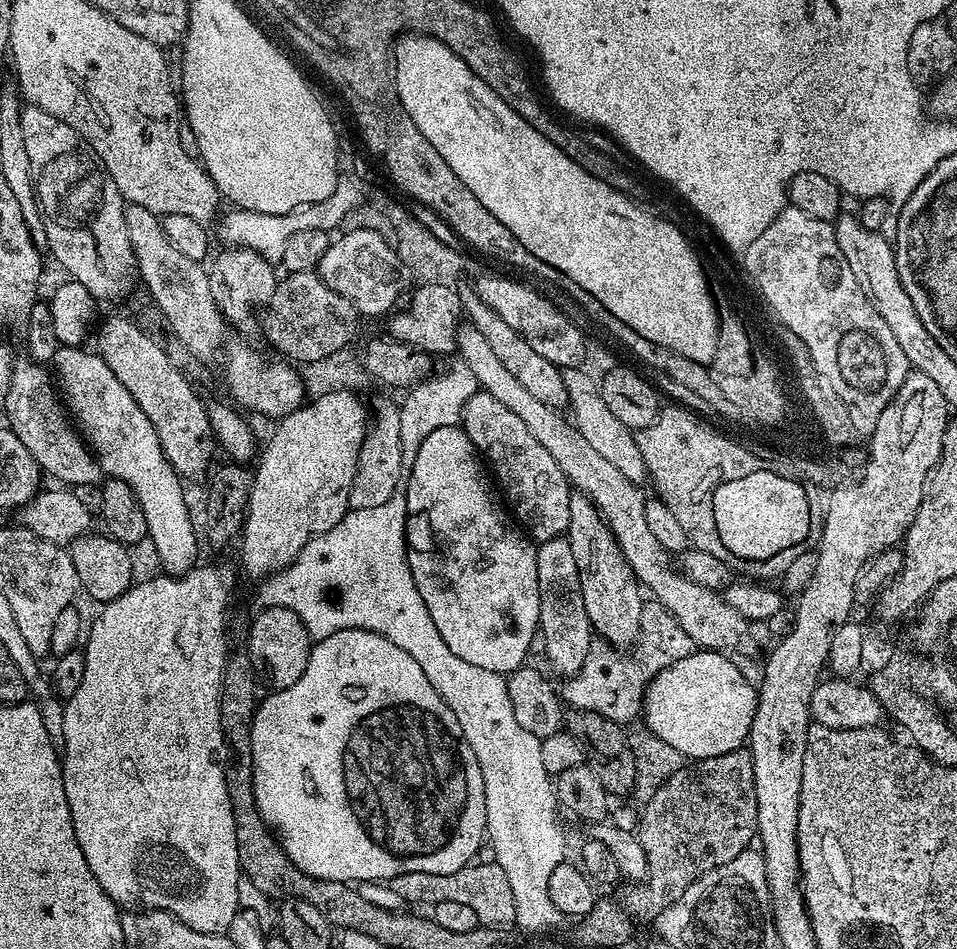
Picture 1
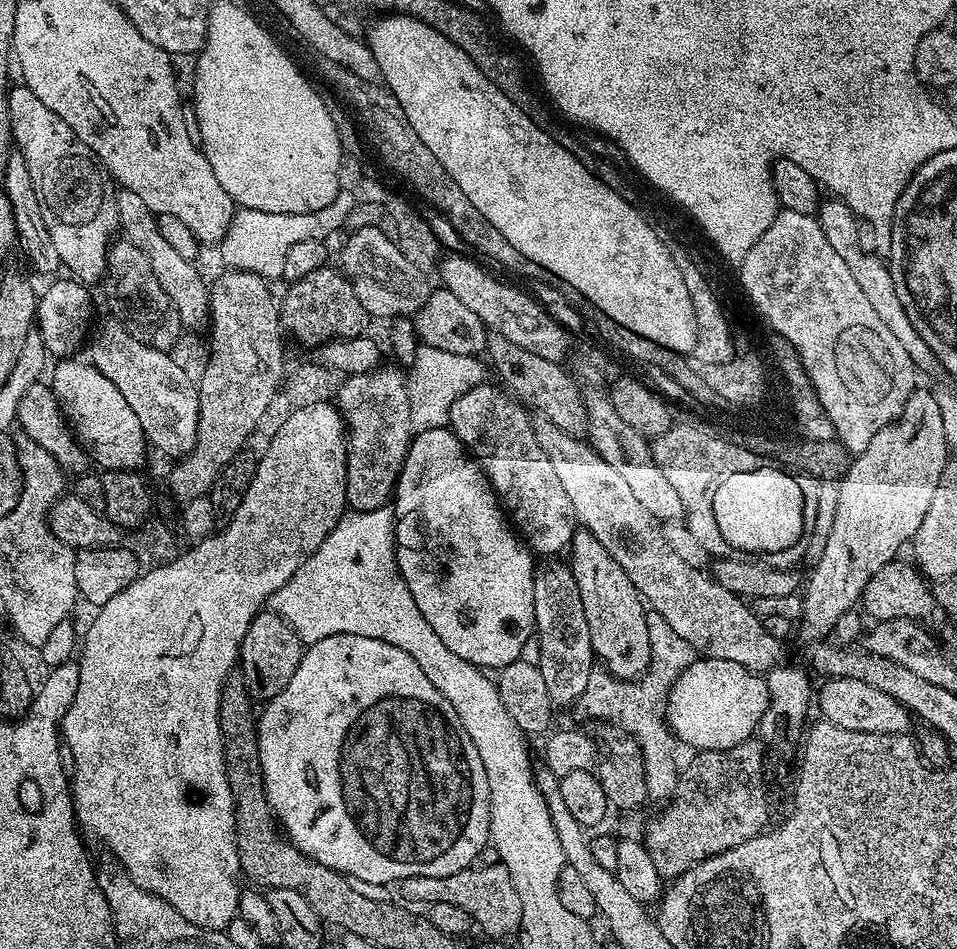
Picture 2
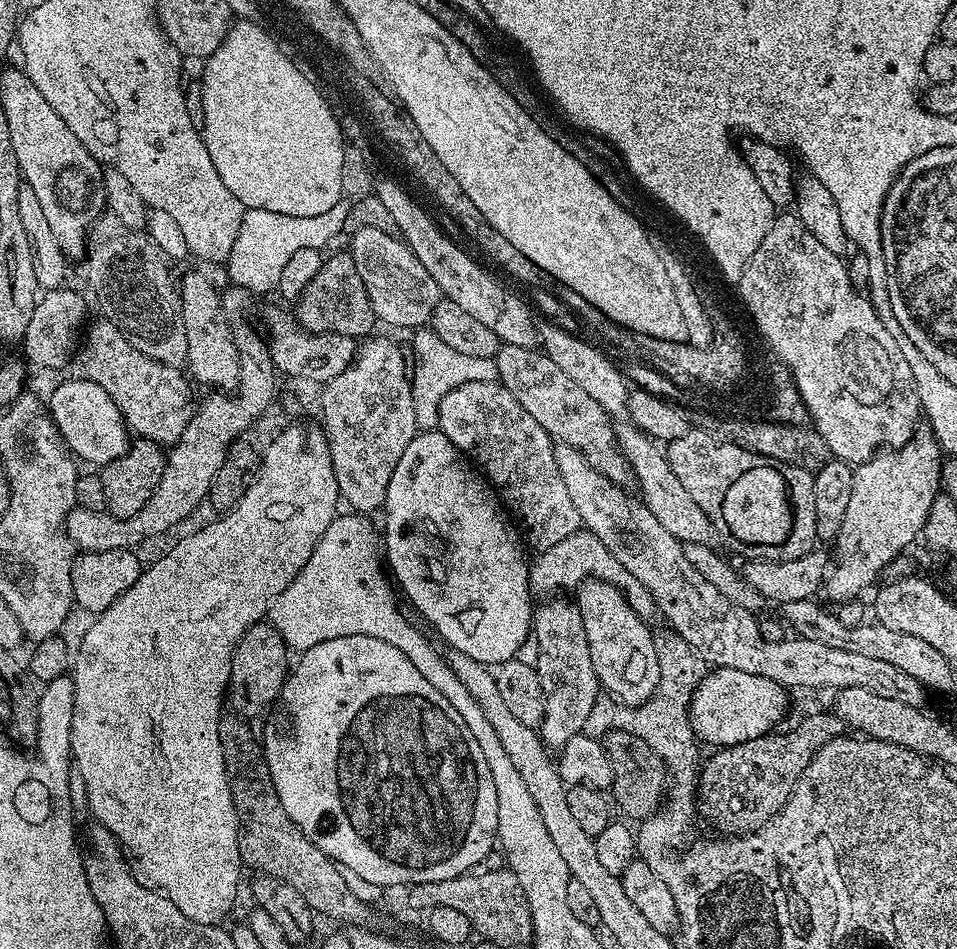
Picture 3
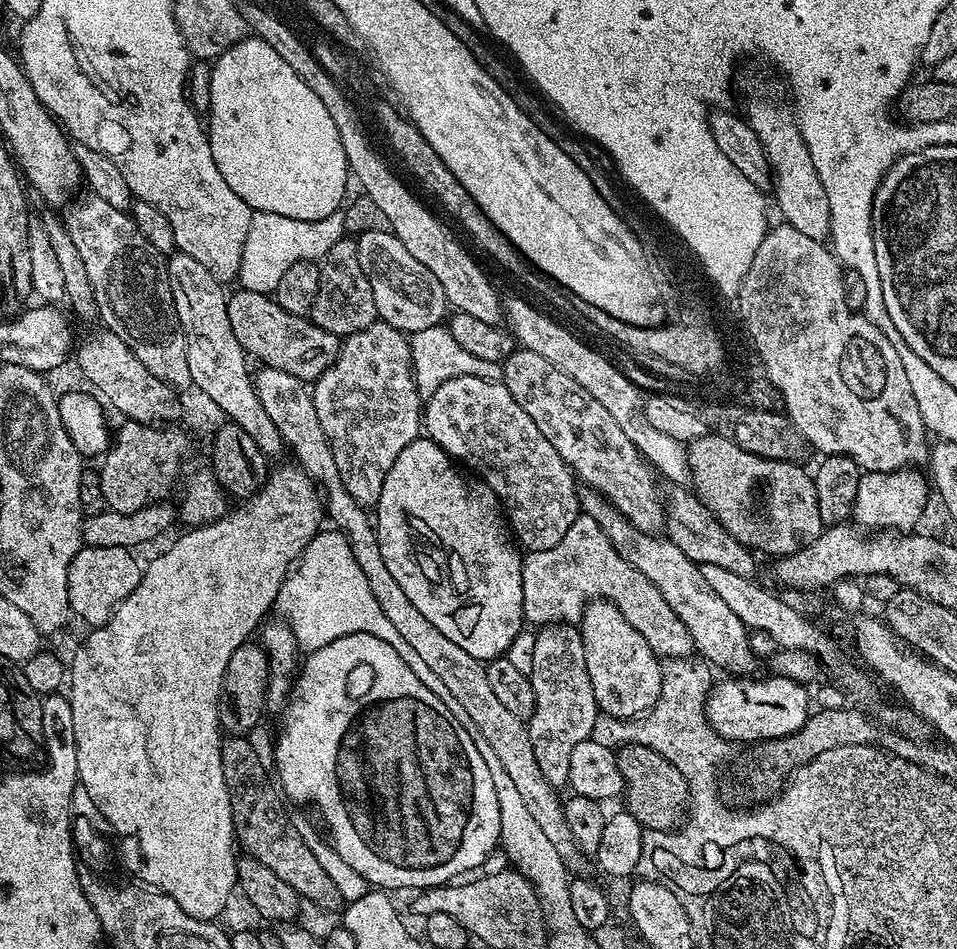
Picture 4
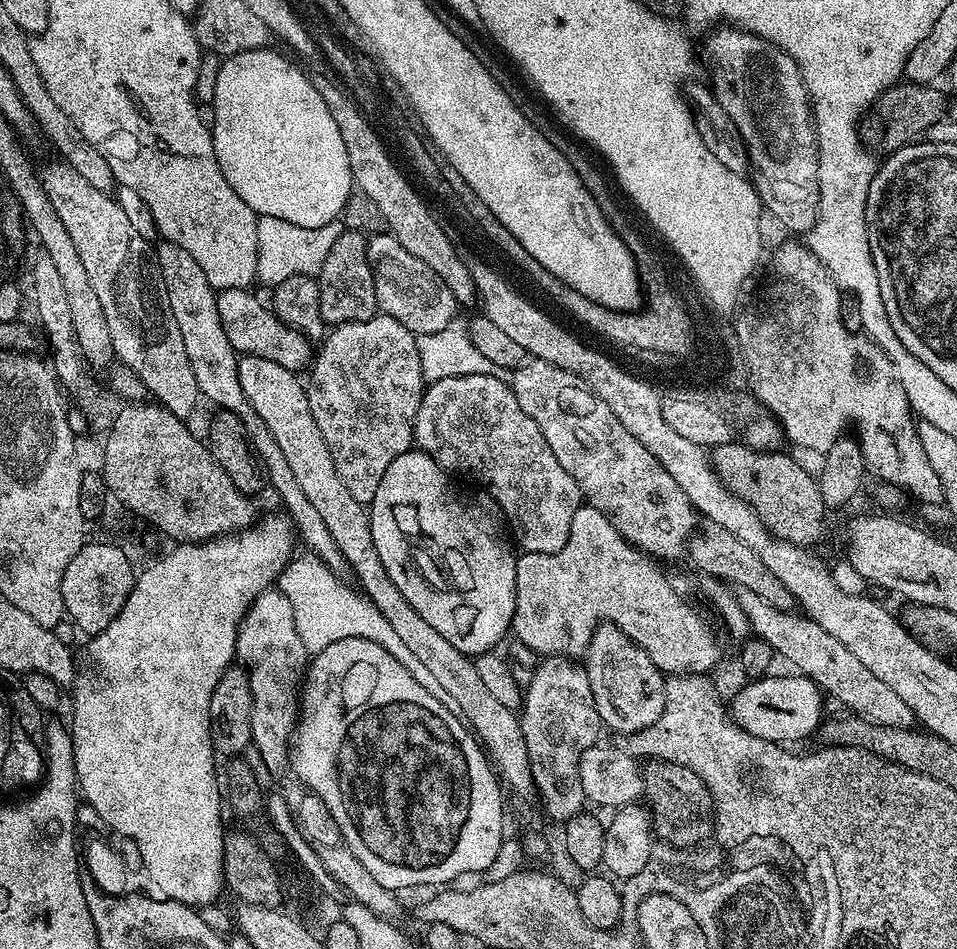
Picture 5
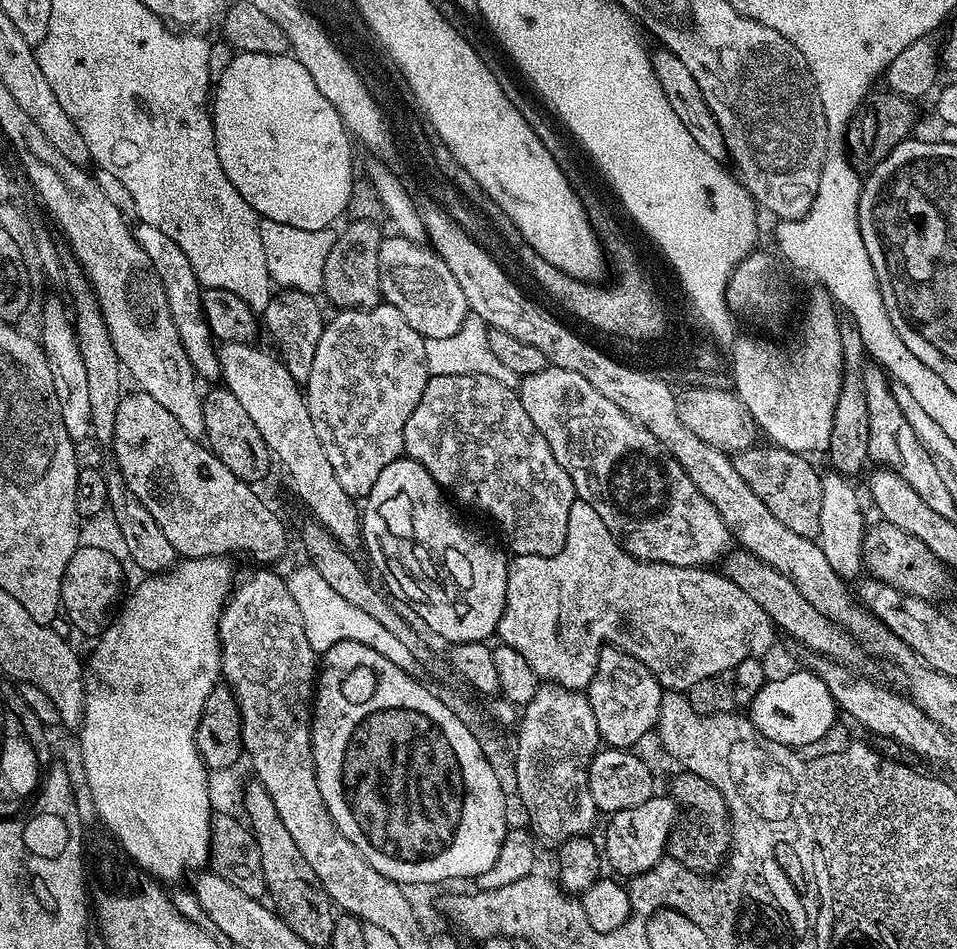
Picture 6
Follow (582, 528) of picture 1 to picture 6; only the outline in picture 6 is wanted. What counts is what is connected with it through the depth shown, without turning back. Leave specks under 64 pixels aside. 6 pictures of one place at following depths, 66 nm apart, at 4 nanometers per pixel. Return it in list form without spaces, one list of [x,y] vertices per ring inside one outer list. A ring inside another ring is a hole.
[[[605,646],[600,652],[594,678],[586,689],[601,741],[610,748],[631,749],[636,746],[632,744],[638,743],[651,728],[653,731],[657,727],[664,693],[658,678],[654,678],[638,658],[626,654],[621,648]]]

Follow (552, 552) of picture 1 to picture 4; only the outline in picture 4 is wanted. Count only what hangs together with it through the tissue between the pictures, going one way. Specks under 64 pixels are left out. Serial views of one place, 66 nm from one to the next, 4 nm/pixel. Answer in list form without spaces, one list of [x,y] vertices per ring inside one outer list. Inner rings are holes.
[[[544,626],[537,632],[540,633],[532,644],[532,668],[530,667],[534,686],[534,714],[526,723],[530,734],[530,747],[533,748],[534,758],[538,761],[538,770],[542,770],[542,778],[546,778],[552,788],[560,790],[567,785],[570,778],[570,753],[574,746],[578,746],[578,742],[591,737],[598,709],[594,686],[586,670],[586,650],[582,646],[579,627]]]

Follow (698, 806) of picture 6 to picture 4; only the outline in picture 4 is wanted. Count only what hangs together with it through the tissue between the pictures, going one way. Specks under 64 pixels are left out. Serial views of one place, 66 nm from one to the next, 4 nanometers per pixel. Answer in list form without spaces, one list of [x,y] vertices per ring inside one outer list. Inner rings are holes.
[[[624,744],[615,749],[615,754],[624,775],[623,807],[640,823],[640,827],[645,830],[668,830],[679,825],[689,811],[690,797],[688,783],[682,774],[678,774],[678,766],[666,762],[662,754],[637,744]]]

